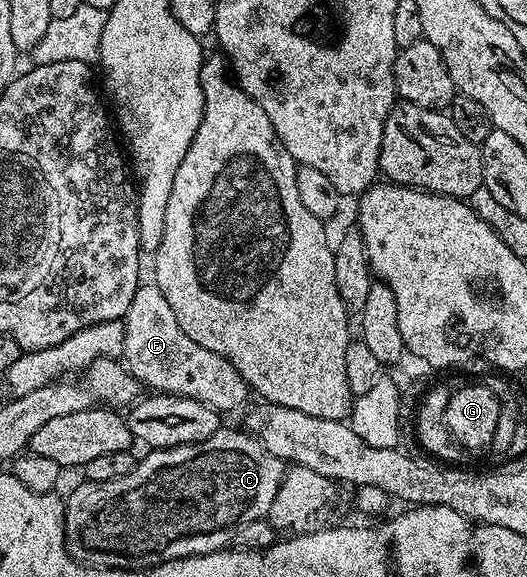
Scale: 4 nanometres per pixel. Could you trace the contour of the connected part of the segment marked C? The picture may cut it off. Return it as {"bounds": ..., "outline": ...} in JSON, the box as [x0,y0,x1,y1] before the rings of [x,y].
{"bounds":[65,429,285,555],"outline":[[[221,429],[200,443],[151,449],[124,476],[104,483],[81,482],[80,487],[73,488],[71,496],[65,499],[69,549],[81,545],[87,552],[97,551],[99,543],[101,551],[121,553],[121,549],[127,549],[130,555],[159,547],[179,547],[179,553],[188,551],[190,555],[204,555],[213,546],[226,548],[231,543],[231,532],[247,521],[264,518],[270,512],[285,472],[284,460],[269,453],[269,449],[261,446],[258,439],[248,435],[246,430],[238,430]]]}

